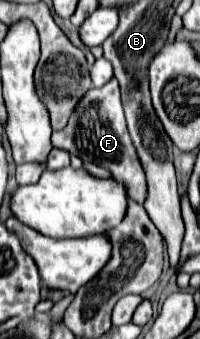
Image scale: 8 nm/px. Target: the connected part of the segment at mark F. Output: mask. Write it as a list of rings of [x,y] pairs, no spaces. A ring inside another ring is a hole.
[[[115,77],[107,85],[103,85],[101,89],[91,89],[79,101],[67,127],[61,131],[55,131],[51,139],[53,139],[53,147],[61,147],[61,149],[69,151],[71,155],[77,155],[85,165],[95,163],[95,165],[101,165],[103,169],[109,169],[113,179],[123,181],[127,185],[131,199],[135,199],[141,205],[145,203],[145,197],[147,197],[145,169],[141,169],[141,161],[137,157],[137,151],[133,149],[133,141],[131,141],[127,125],[125,125],[121,93],[119,93],[119,85],[117,85]],[[93,107],[99,113],[97,123],[93,123],[93,113],[89,111]]]

